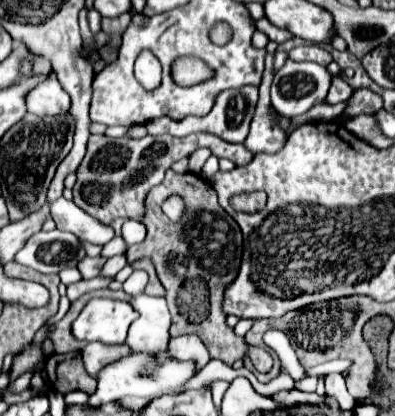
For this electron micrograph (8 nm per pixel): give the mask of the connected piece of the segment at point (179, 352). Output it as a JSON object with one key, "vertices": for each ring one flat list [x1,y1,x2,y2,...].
{"vertices":[[197,335,173,337,171,345,169,345,169,353,175,355,177,359,195,359,197,369,201,369,211,359,205,343]]}

